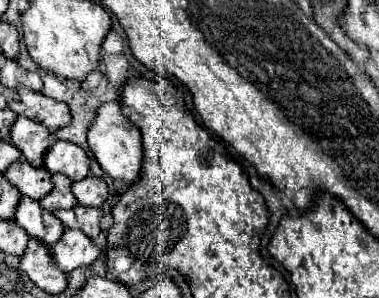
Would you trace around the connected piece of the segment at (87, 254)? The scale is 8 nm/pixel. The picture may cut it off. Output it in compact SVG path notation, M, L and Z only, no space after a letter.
M66 229L60 241L52 245L52 257L64 273L92 265L98 259L98 255L100 255L100 247L76 229Z

